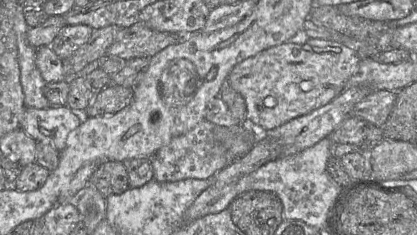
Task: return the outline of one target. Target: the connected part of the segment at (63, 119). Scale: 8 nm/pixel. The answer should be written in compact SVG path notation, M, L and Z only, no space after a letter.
M67 105L25 108L20 128L36 142L49 143L62 152L81 123L78 115Z

